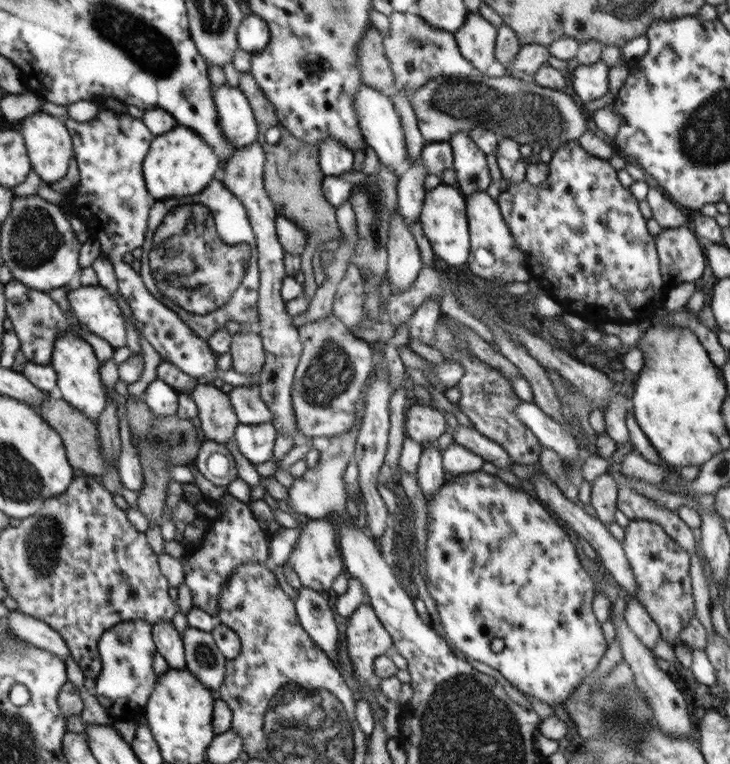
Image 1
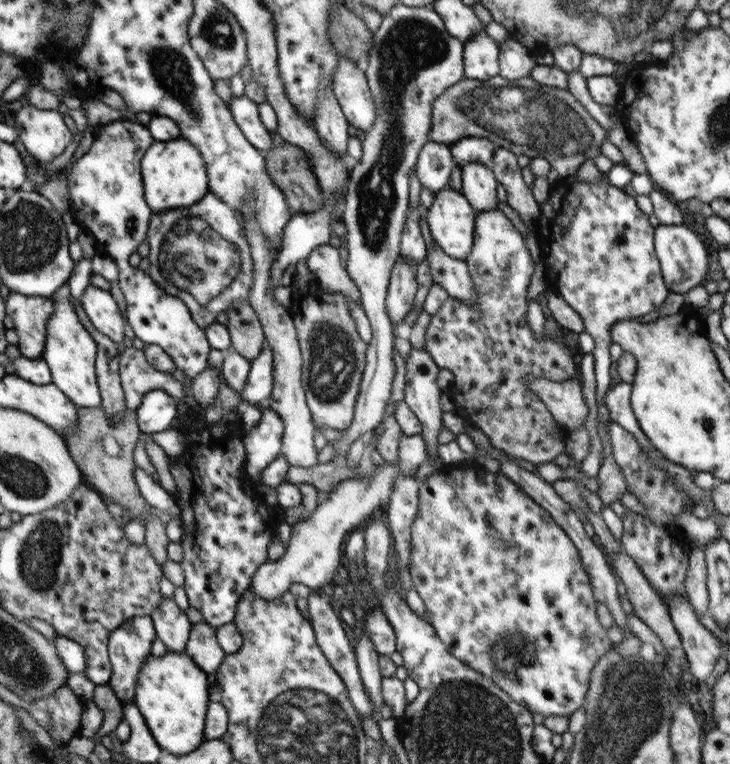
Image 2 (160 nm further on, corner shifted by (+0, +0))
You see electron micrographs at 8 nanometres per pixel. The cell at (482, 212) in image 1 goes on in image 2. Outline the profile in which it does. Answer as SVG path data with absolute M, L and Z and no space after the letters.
M498 208L478 211L473 249L465 262L476 289L478 306L470 308L466 302L449 297L440 310L431 316L425 333L425 347L439 368L445 368L453 374L453 384L447 394L451 397L457 414L479 428L496 448L509 456L522 458L535 465L553 462L567 452L567 434L562 432L564 441L562 435L555 435L557 421L529 387L527 378L546 378L552 382L579 378L578 358L572 354L570 347L560 344L558 338L538 338L528 326L526 320L529 302L526 295L534 274L534 260L526 247L525 238Z

